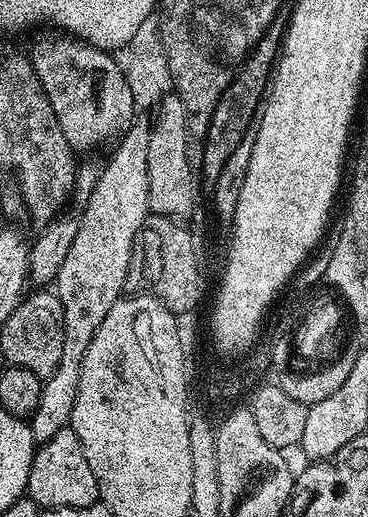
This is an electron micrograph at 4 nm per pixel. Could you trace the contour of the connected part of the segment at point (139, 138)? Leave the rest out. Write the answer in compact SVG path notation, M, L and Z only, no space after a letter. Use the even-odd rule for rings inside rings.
M136 119L115 142L116 150L112 158L105 163L104 170L99 170L96 186L92 188L88 202L82 206L78 235L74 235L74 244L56 276L54 292L62 303L64 316L62 356L58 359L58 367L54 367L54 375L43 378L42 395L30 418L32 440L37 446L44 445L54 439L58 431L71 426L74 399L78 395L78 379L82 376L82 359L86 359L94 331L102 327L106 311L110 311L110 307L114 307L114 303L125 292L136 232L150 216L146 151L151 134L149 122Z

